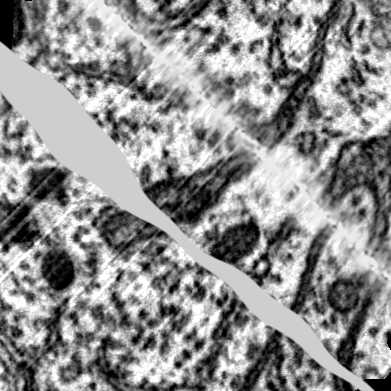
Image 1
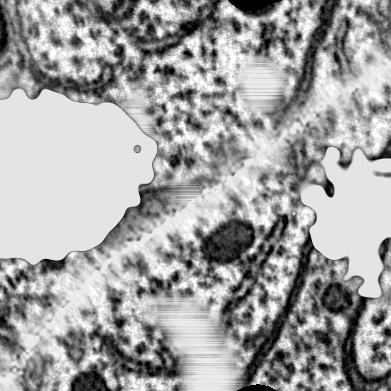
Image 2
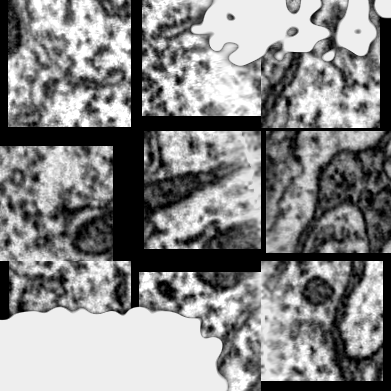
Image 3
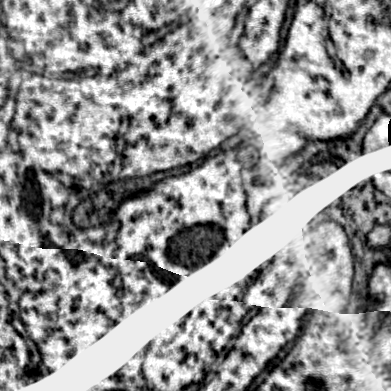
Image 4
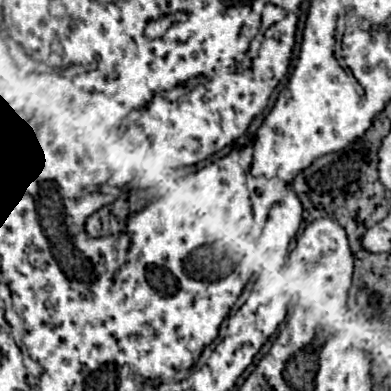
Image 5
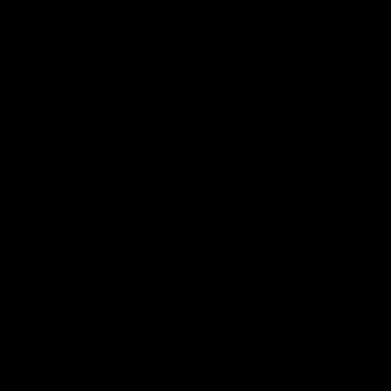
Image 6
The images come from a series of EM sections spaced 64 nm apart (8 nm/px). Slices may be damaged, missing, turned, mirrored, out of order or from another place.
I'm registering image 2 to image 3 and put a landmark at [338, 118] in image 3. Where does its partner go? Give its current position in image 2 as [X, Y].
[356, 122]

